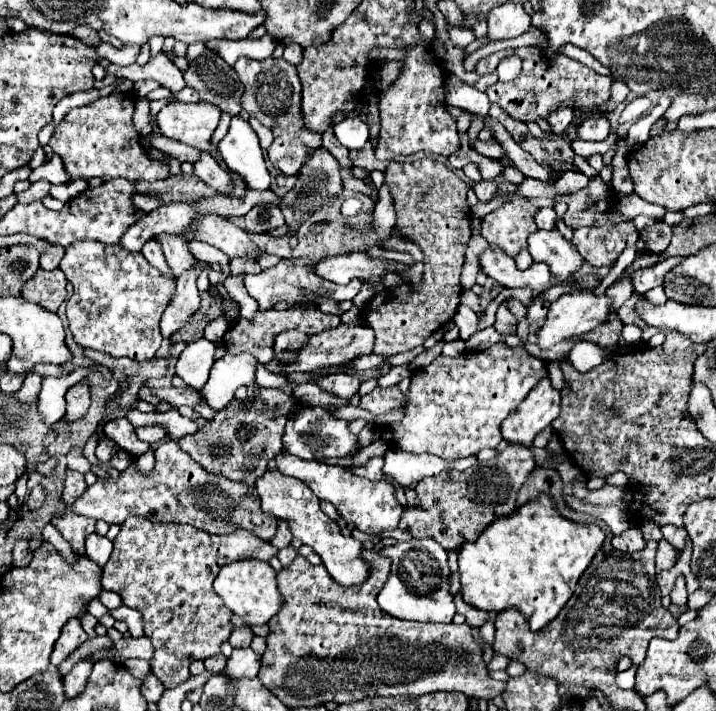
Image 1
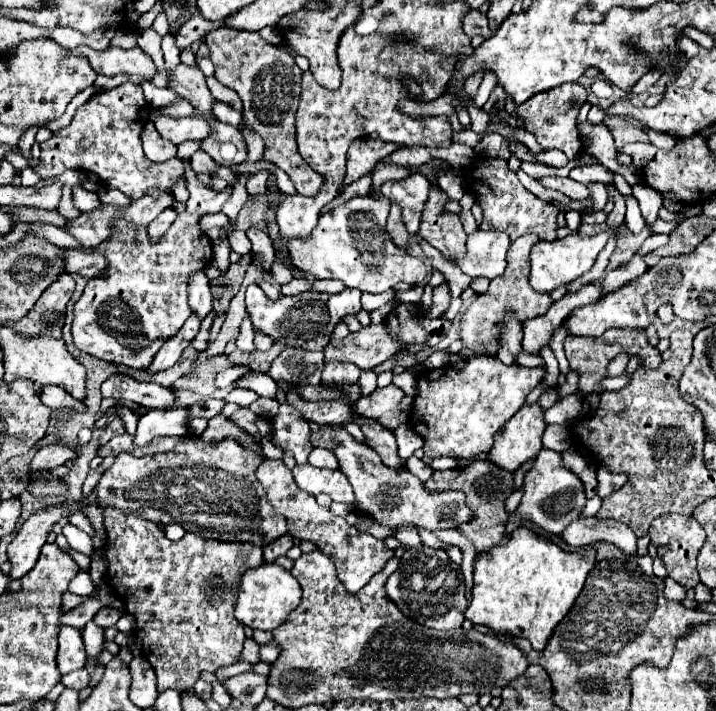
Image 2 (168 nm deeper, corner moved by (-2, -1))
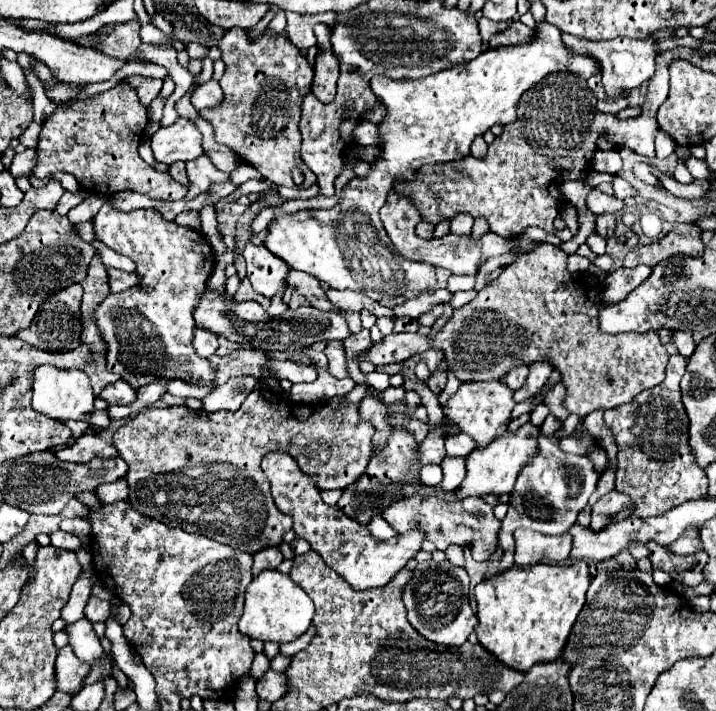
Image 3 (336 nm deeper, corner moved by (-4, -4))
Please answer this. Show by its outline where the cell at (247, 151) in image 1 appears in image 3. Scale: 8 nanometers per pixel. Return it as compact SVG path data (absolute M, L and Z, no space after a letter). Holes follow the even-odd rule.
M208 80L208 82L200 84L200 86L192 92L190 102L192 102L192 106L194 106L196 110L204 110L204 108L216 106L222 98L224 98L224 96L222 96L220 84L218 84L216 80Z

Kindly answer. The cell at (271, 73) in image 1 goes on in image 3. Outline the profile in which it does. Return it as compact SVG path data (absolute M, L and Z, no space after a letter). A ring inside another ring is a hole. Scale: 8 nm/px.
M232 28L224 34L218 48L222 50L222 60L226 64L226 72L220 78L224 100L214 108L200 110L200 116L212 124L214 140L218 144L228 146L242 160L250 162L256 170L260 170L260 174L266 180L274 182L276 186L296 188L292 170L298 168L298 160L300 160L300 130L298 130L300 104L312 88L312 76L314 76L312 66L286 36L270 28L266 28L256 40L248 38L246 28Z

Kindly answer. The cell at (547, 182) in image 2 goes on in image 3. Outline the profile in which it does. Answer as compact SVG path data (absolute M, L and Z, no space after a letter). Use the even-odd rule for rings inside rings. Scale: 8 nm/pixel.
M592 188L588 198L586 198L586 206L590 212L594 214L602 214L602 212L620 212L626 208L624 200L618 200L616 196L608 196L608 194L602 194L600 190Z

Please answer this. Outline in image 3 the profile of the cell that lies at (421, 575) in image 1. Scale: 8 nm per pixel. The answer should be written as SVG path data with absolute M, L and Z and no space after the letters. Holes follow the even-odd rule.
M434 560L420 562L414 570L412 582L406 586L402 598L408 608L408 622L426 640L442 646L462 646L474 632L478 618L468 600L468 574L464 568L452 566L448 560L438 564Z

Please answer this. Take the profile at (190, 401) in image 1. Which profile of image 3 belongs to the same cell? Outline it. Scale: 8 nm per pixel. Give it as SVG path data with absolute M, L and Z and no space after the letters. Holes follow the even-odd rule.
M119 379L102 390L102 398L110 404L128 404L132 398L136 398L136 392L125 380Z

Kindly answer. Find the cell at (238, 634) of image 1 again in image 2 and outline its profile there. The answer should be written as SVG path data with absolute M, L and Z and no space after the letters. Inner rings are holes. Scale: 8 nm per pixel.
M246 639L238 661L246 661L246 663L258 663L260 661L258 659L258 643L254 639Z

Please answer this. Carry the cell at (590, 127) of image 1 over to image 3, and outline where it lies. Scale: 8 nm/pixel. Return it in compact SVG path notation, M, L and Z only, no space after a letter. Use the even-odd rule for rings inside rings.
M562 32L562 42L564 42L564 46L568 46L568 50L582 54L582 56L590 56L592 60L598 62L602 84L604 84L610 100L616 100L622 94L622 90L632 90L636 86L642 86L654 74L654 58L656 58L654 44L656 44L656 40L652 40L652 38L644 38L644 40L612 38L608 42L592 42L592 40Z

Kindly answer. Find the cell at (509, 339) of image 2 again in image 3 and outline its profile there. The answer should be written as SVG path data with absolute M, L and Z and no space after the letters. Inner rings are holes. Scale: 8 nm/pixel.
M516 368L516 370L510 370L502 380L504 380L504 384L510 388L510 390L520 390L522 386L524 386L524 382L526 382L526 376L528 376L528 368Z

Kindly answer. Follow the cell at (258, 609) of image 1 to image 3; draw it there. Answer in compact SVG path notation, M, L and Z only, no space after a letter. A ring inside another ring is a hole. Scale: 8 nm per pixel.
M264 570L246 588L246 604L238 628L248 638L282 644L300 638L310 628L312 616L314 616L312 600L298 584L290 580L288 574L280 574L278 570Z

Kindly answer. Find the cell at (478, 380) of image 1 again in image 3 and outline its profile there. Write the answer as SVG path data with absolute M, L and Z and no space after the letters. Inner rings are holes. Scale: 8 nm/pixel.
M464 382L458 392L448 400L448 406L444 406L444 416L458 424L466 434L470 434L480 448L492 442L496 430L508 422L510 412L514 408L514 392L504 386L504 382Z

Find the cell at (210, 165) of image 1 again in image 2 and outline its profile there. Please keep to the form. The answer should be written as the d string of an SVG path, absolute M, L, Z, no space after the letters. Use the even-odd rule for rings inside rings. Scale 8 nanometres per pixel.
M250 227L250 229L246 231L246 235L248 235L248 239L252 241L252 253L258 253L258 255L262 257L262 261L254 259L252 263L254 263L256 267L268 271L268 269L272 267L274 255L276 255L276 253L274 253L274 247L272 247L272 239L270 239L262 229L258 229L258 227Z

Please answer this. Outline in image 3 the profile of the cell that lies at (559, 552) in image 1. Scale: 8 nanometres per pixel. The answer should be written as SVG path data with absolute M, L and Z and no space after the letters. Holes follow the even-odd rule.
M584 560L572 564L572 566L548 566L548 564L536 564L530 570L518 570L516 566L500 576L494 576L482 584L476 586L476 602L478 602L478 642L496 656L498 662L504 666L528 672L530 666L538 662L554 662L562 658L562 650L568 642L570 630L586 602L586 590L590 586L590 574L588 564Z

